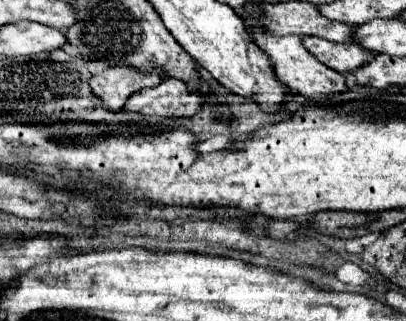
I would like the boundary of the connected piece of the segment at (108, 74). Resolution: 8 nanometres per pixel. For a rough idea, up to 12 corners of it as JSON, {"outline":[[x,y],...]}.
{"outline":[[116,65],[92,77],[90,89],[106,109],[120,111],[132,93],[160,85]]}

